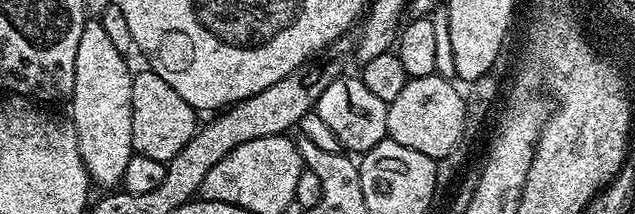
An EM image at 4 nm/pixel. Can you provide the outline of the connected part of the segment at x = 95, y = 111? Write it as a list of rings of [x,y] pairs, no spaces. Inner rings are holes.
[[[87,19],[78,40],[70,120],[76,128],[79,152],[82,154],[89,179],[95,185],[97,183],[106,186],[105,188],[114,188],[121,183],[126,165],[134,155],[132,150],[134,74],[126,60],[127,57],[116,50],[114,42],[107,37],[99,19]]]

